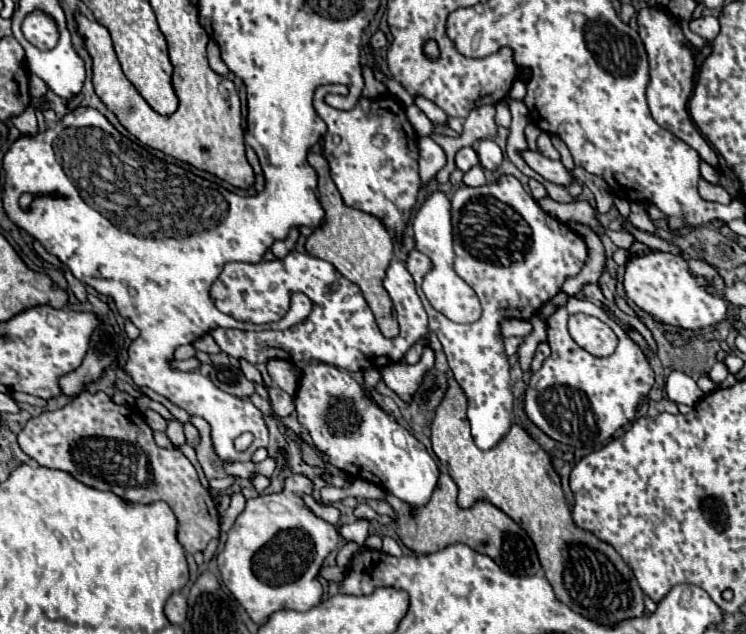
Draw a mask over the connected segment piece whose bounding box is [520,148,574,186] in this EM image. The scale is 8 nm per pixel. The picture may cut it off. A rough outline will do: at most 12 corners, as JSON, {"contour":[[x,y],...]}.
{"contour":[[530,148],[524,162],[548,182],[566,186],[574,178],[560,160],[550,160]]}

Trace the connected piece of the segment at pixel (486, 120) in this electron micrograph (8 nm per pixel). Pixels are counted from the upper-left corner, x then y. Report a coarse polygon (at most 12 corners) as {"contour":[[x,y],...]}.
{"contour":[[494,104],[474,108],[462,136],[432,136],[446,152],[436,180],[446,184],[456,152],[496,134]]}

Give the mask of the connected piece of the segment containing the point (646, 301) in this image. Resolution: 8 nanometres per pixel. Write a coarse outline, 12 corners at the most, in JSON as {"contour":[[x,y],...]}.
{"contour":[[672,252],[630,258],[624,290],[658,320],[698,330],[728,304]]}

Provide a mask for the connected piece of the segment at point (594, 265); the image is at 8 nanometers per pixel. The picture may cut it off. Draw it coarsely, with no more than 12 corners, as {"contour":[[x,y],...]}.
{"contour":[[570,224],[586,240],[588,262],[576,278],[560,290],[576,296],[582,286],[600,280],[606,252],[592,230]]}

